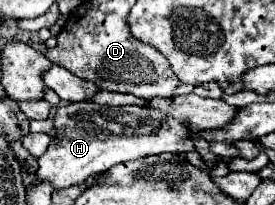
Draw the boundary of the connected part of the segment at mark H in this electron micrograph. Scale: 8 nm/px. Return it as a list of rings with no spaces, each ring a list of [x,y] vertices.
[[[94,101],[60,103],[56,111],[58,139],[50,143],[48,151],[38,159],[40,181],[50,181],[54,189],[64,189],[86,181],[90,175],[104,173],[116,163],[134,161],[160,153],[188,153],[194,151],[188,127],[174,117],[162,115],[158,109],[144,109],[134,105],[106,107]]]

